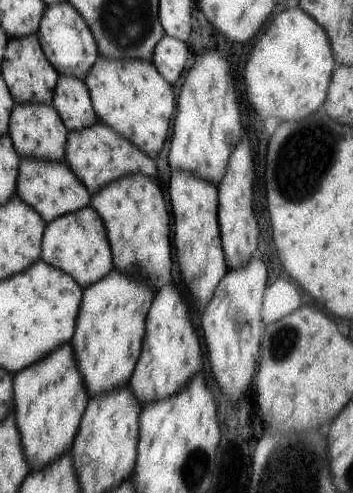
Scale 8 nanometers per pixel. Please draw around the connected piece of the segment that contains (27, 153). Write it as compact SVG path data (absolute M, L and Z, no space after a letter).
M15 104L9 120L9 135L21 159L66 162L66 141L69 130L53 105Z

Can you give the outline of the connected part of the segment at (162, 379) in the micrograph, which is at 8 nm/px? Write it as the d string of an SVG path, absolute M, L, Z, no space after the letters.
M168 283L158 290L150 305L142 354L127 384L128 388L132 388L132 392L142 402L166 398L174 394L174 390L180 390L188 380L192 380L192 376L198 370L202 370L204 364L202 360L204 360L204 350L190 316L190 306L182 292L174 284Z

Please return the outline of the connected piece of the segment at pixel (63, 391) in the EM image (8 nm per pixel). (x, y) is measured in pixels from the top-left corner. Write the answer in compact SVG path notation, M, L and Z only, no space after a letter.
M68 342L14 376L16 418L30 466L50 462L56 454L72 444L88 400L88 390L76 366L74 348Z

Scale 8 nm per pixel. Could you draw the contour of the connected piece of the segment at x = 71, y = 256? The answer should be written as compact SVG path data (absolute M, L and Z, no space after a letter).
M88 205L52 220L44 230L41 259L72 276L82 288L108 276L114 269L114 263L107 230L100 214Z

